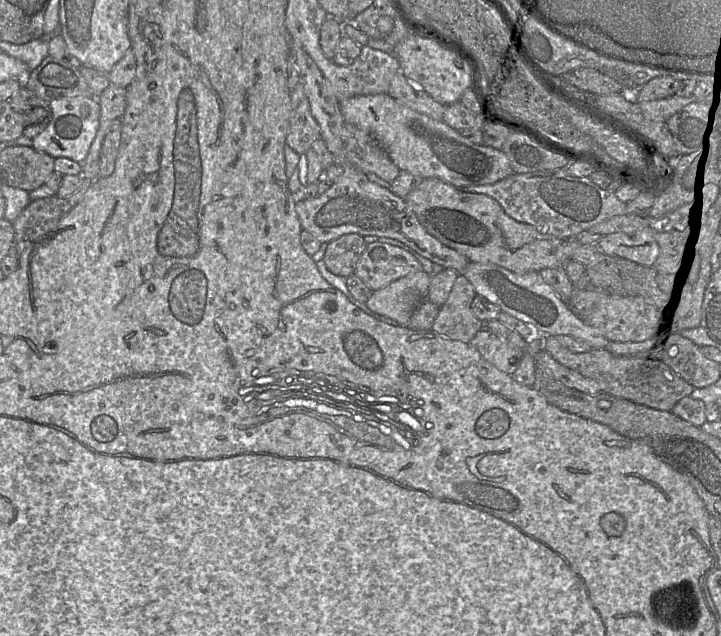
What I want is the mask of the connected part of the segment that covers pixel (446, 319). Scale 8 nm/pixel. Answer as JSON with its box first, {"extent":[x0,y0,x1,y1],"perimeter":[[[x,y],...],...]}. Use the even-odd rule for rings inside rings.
{"extent":[432,274,485,344],"perimeter":[[[459,274],[446,302],[440,306],[432,330],[451,340],[470,344],[474,336],[485,327],[485,323],[471,310],[475,296],[473,285],[463,274]]]}

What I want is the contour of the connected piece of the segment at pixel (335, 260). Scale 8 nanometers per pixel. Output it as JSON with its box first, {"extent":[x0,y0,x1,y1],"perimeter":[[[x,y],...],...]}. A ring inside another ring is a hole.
{"extent":[324,234,366,278],"perimeter":[[[345,234],[327,243],[324,263],[333,274],[347,278],[355,273],[357,262],[366,246],[361,235]]]}

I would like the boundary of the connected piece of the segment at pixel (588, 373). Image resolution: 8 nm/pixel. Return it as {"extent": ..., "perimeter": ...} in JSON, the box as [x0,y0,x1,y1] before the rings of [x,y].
{"extent":[543,336,693,411],"perimeter":[[[551,336],[543,342],[543,350],[548,352],[560,364],[579,372],[586,378],[595,380],[599,385],[600,392],[609,393],[653,409],[671,411],[673,406],[680,399],[689,396],[693,389],[668,365],[636,343],[610,341],[604,348],[590,347],[589,351],[576,353],[567,347],[563,347],[555,336]]]}

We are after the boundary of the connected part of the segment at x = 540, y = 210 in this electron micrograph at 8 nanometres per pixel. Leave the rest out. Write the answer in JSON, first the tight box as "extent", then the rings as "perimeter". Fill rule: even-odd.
{"extent":[465,168,627,240],"perimeter":[[[566,168],[537,171],[533,173],[514,173],[491,185],[471,186],[465,192],[488,195],[495,199],[504,211],[518,222],[534,226],[540,233],[562,240],[577,239],[582,233],[611,217],[627,214],[626,203],[619,200],[614,192],[603,190],[587,177],[568,175]]]}

